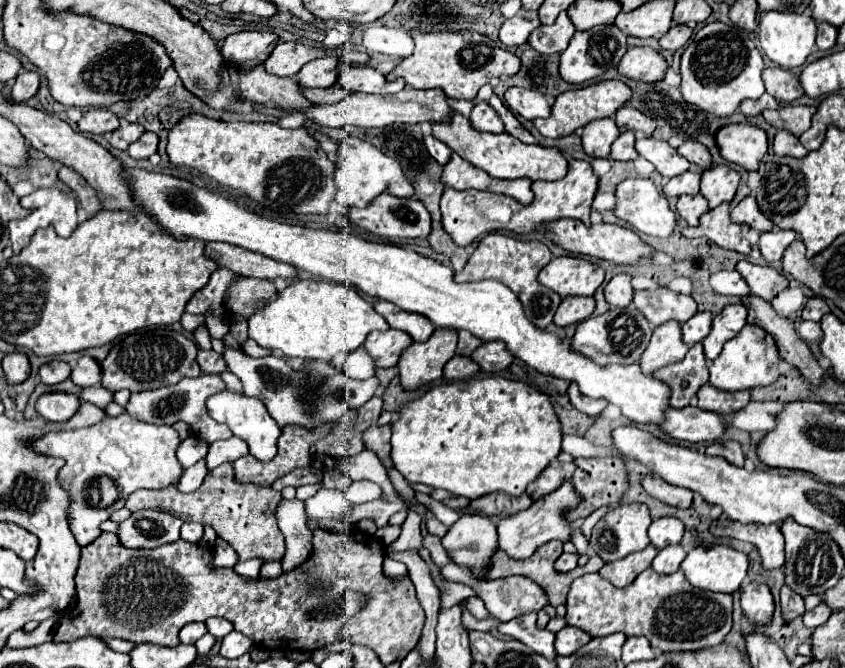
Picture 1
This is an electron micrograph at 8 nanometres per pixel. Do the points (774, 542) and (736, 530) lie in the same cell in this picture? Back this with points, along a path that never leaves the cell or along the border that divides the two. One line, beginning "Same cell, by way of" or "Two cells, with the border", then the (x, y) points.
Same cell, by way of (757, 535)

